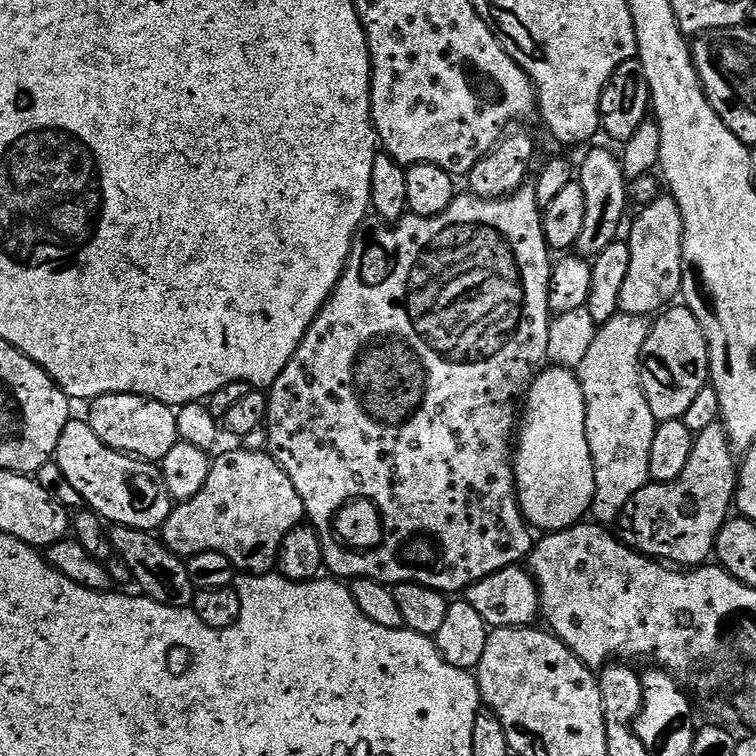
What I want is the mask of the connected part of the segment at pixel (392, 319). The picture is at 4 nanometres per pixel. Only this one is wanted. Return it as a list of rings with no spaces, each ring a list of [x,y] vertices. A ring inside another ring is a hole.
[[[525,186],[504,200],[457,195],[452,205],[437,216],[409,214],[392,223],[379,218],[373,221],[373,224],[361,224],[356,231],[348,266],[332,291],[332,299],[324,303],[324,309],[308,327],[298,350],[270,386],[267,393],[266,451],[276,459],[278,466],[282,466],[282,470],[286,470],[290,482],[294,482],[294,490],[298,490],[298,498],[302,498],[304,503],[307,523],[320,536],[323,567],[332,571],[329,573],[333,577],[348,582],[377,580],[380,584],[391,585],[393,572],[397,581],[406,584],[421,584],[445,594],[463,593],[474,586],[474,582],[482,582],[482,578],[498,574],[498,570],[515,568],[527,561],[534,547],[533,529],[525,520],[520,510],[520,499],[516,497],[514,433],[528,392],[548,360],[548,295],[554,260],[544,237],[542,209],[536,201],[535,187]],[[417,538],[431,538],[439,558],[431,564],[408,560],[406,549]]]

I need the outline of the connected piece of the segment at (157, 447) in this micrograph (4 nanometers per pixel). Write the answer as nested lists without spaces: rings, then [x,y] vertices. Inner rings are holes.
[[[136,392],[102,394],[97,400],[91,401],[87,408],[86,422],[92,427],[94,434],[98,434],[100,441],[107,448],[135,456],[137,460],[162,462],[180,440],[177,409],[154,398],[146,398]]]

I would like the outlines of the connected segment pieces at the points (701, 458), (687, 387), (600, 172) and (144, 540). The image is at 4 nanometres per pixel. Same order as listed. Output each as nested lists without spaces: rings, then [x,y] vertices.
[[[720,422],[706,426],[706,430],[695,433],[690,462],[674,483],[650,482],[634,494],[620,515],[618,535],[635,552],[653,560],[672,566],[703,566],[715,553],[718,534],[730,519],[737,479],[738,456],[727,429]]]
[[[669,306],[655,317],[654,323],[649,327],[646,384],[650,389],[652,413],[657,422],[683,418],[686,410],[690,410],[694,398],[698,398],[698,394],[709,387],[706,334],[702,334],[702,326],[698,326],[698,318],[694,318],[690,309]]]
[[[596,148],[581,164],[578,164],[578,183],[586,194],[586,223],[578,238],[575,251],[585,258],[595,258],[606,250],[619,236],[624,224],[624,215],[630,204],[630,181],[624,174],[624,166],[619,155],[608,148]]]
[[[139,528],[111,529],[112,551],[120,557],[134,578],[134,584],[143,595],[171,608],[191,608],[196,599],[196,587],[190,582],[187,563],[165,546],[163,539],[152,532],[141,532]]]

